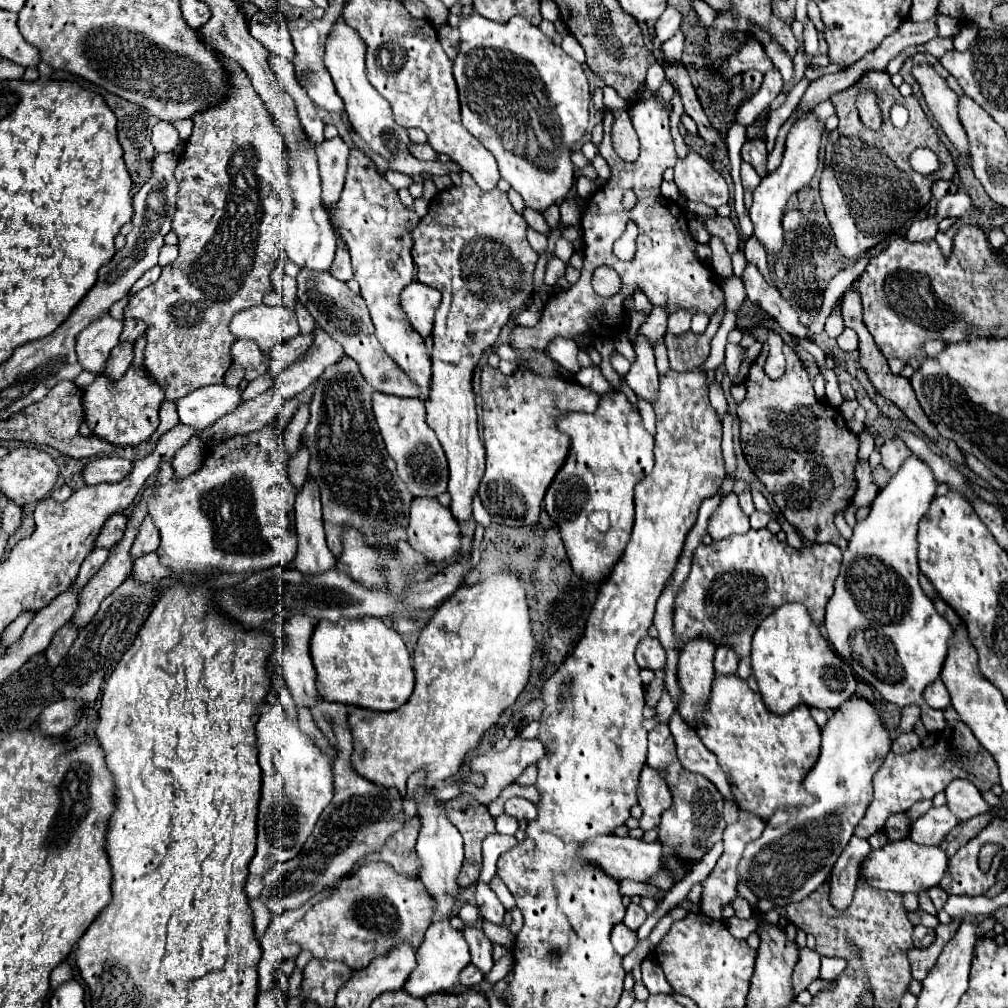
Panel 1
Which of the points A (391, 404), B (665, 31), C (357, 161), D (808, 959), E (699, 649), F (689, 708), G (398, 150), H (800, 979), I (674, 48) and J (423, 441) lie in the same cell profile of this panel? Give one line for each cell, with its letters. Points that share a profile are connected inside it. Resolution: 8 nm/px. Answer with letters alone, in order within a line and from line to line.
A J
B
C
D H
E F
G
I

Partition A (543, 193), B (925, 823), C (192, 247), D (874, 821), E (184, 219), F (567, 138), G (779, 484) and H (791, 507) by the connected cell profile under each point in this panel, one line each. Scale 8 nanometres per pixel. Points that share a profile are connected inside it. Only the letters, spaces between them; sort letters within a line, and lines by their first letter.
A F
B
C E
D
G H

